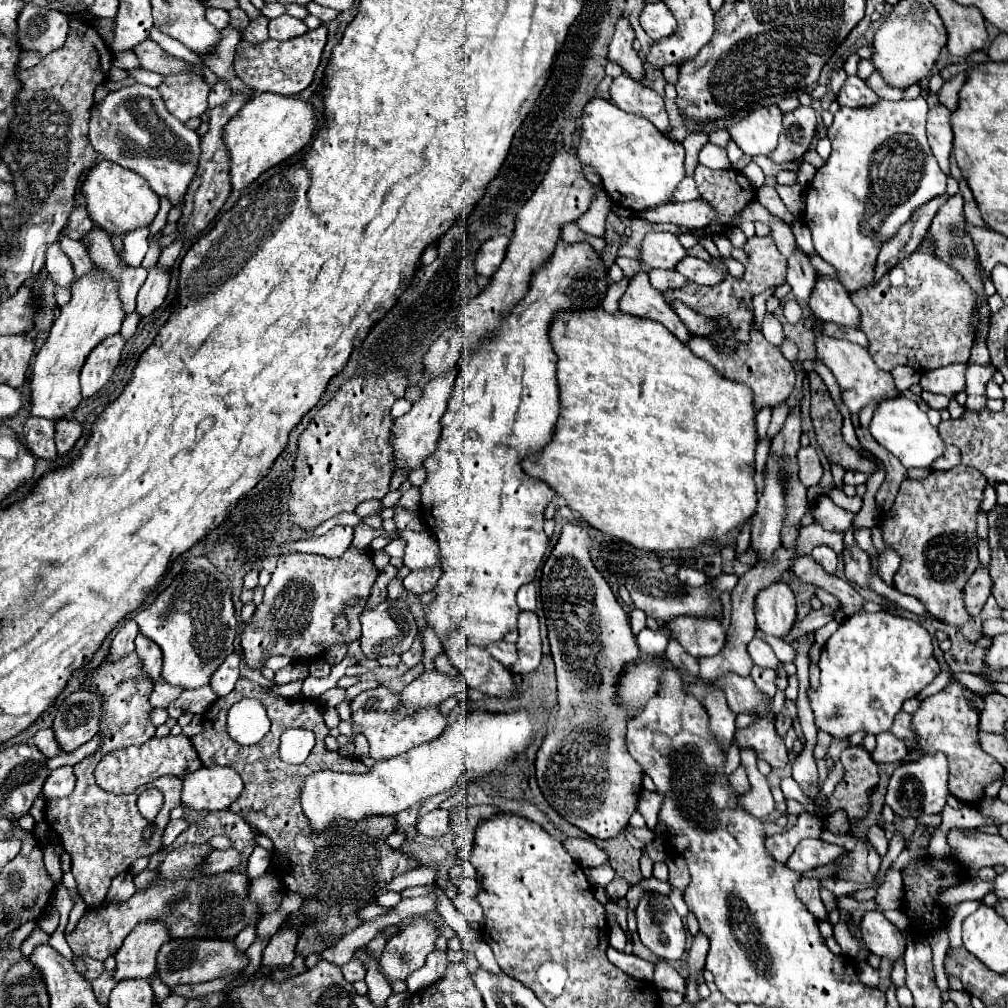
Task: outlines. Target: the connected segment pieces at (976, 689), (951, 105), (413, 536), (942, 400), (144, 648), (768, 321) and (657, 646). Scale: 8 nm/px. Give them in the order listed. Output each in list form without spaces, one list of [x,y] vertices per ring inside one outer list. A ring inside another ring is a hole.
[[[961,672],[958,674],[952,674],[953,681],[960,681],[975,695],[983,698],[993,693],[989,682],[982,676],[978,676],[971,673]]]
[[[959,73],[959,75],[951,77],[949,81],[945,81],[945,83],[943,83],[943,87],[939,89],[939,93],[937,93],[939,103],[941,103],[941,105],[945,105],[949,111],[955,111],[957,101],[959,101],[959,91],[961,91],[963,83],[965,83],[965,75],[961,75],[961,73]]]
[[[401,531],[401,537],[407,543],[403,556],[405,567],[415,571],[415,569],[429,569],[429,567],[439,565],[437,545],[435,545],[435,539],[429,531],[421,531],[421,533]]]
[[[923,391],[921,397],[923,397],[923,401],[925,401],[931,409],[937,409],[937,411],[941,411],[941,409],[945,409],[945,407],[949,405],[949,397],[943,397],[943,395],[935,395],[935,393]]]
[[[139,635],[135,639],[135,645],[137,645],[137,655],[143,661],[143,669],[149,673],[153,681],[157,681],[161,675],[161,665],[163,665],[163,655],[157,643],[151,643],[151,639],[147,639],[145,635]]]
[[[771,313],[765,315],[765,321],[763,321],[763,327],[761,327],[761,333],[763,337],[773,343],[773,345],[781,345],[783,339],[785,339],[785,333],[783,333],[783,325],[779,323],[779,319]]]
[[[645,627],[637,635],[637,643],[639,643],[639,647],[641,647],[643,653],[655,655],[655,653],[665,653],[665,647],[669,643],[669,637],[665,633],[661,633],[661,631],[653,631],[653,629],[647,629]]]

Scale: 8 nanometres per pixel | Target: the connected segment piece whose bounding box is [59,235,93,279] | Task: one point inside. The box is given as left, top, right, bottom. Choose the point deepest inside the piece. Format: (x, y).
(75, 251)

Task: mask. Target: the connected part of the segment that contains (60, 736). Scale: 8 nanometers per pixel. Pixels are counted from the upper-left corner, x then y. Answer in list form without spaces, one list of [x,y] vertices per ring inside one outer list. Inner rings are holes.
[[[81,689],[65,697],[53,721],[53,731],[59,749],[63,749],[65,753],[75,751],[91,737],[95,737],[99,731],[101,713],[103,705],[99,695]]]

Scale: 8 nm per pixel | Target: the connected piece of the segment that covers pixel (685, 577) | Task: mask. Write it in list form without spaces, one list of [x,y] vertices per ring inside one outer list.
[[[679,567],[677,571],[677,577],[689,585],[703,585],[705,583],[705,573],[699,571],[699,569],[693,569],[693,567]]]

